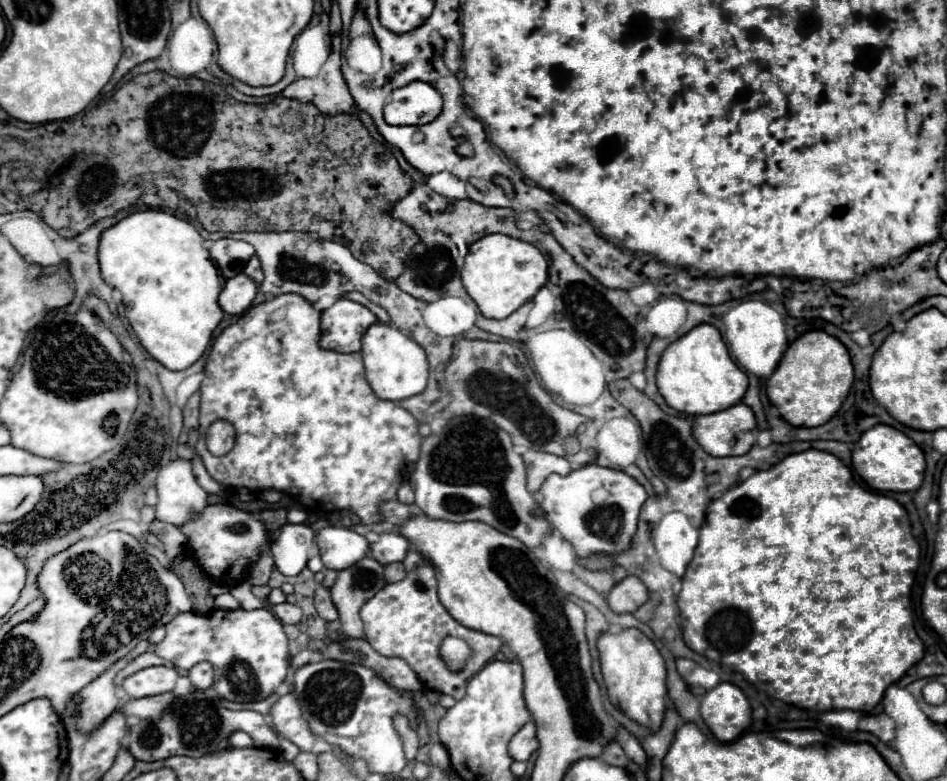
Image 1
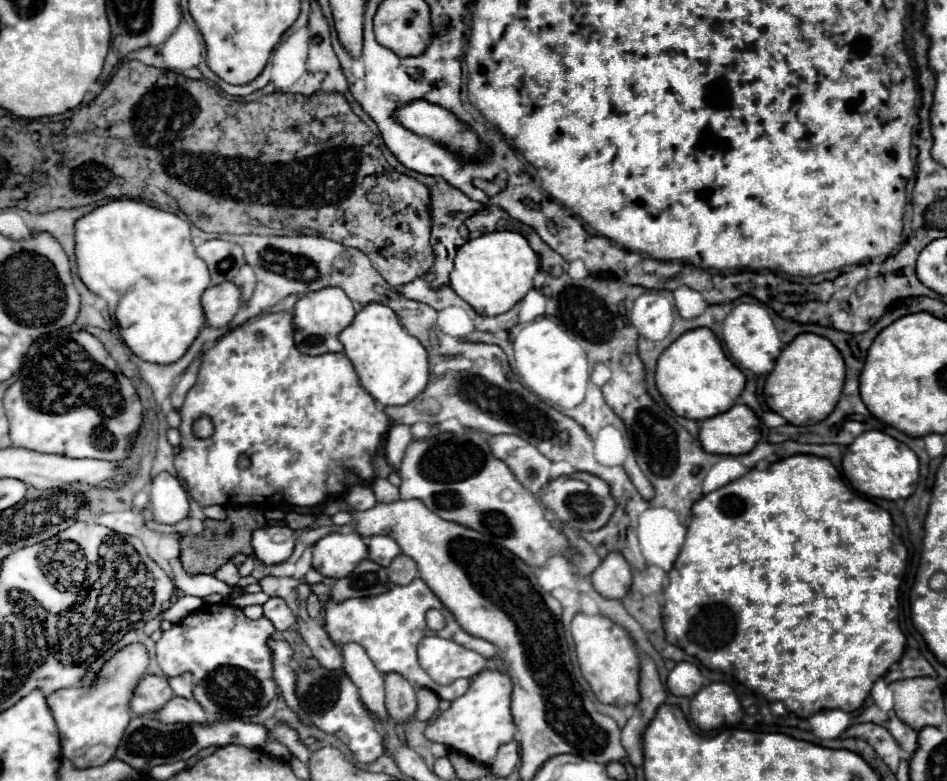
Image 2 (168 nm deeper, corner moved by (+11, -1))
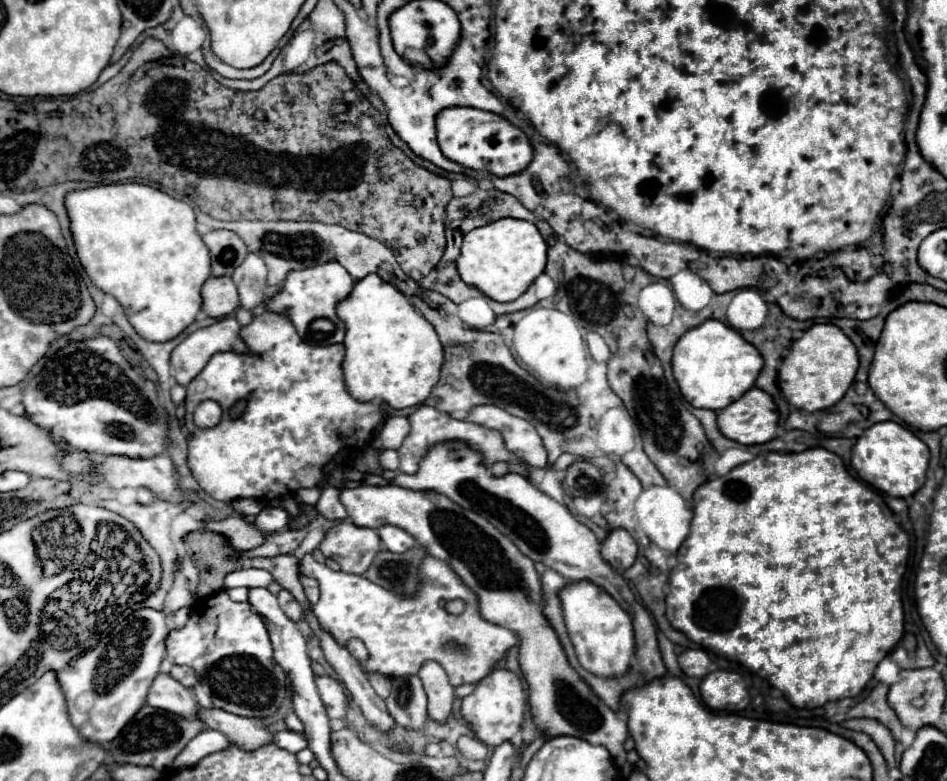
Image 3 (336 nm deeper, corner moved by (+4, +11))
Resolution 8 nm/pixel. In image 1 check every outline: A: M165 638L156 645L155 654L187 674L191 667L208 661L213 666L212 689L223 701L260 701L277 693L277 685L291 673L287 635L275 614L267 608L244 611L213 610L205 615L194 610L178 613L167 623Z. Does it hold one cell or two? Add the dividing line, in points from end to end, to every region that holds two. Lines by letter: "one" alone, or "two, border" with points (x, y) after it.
A: one

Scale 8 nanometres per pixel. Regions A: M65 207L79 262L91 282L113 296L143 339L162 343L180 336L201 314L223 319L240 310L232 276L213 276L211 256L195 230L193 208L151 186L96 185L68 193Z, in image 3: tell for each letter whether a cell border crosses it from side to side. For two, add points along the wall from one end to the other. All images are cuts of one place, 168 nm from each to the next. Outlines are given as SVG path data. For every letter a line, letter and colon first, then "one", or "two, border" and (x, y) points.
A: two, border (211, 274), (202, 284), (200, 290), (202, 297), (201, 313)

